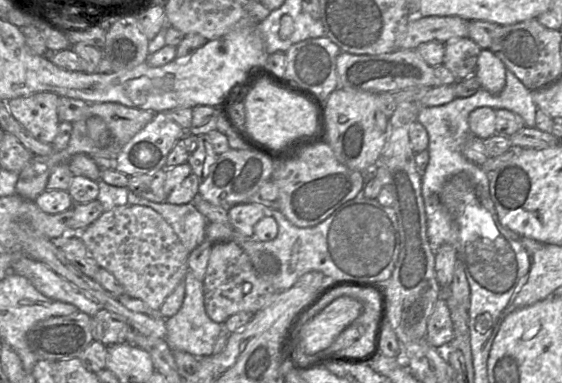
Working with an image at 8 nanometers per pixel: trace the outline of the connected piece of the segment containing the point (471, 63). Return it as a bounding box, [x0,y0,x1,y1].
[443,38,482,80]

